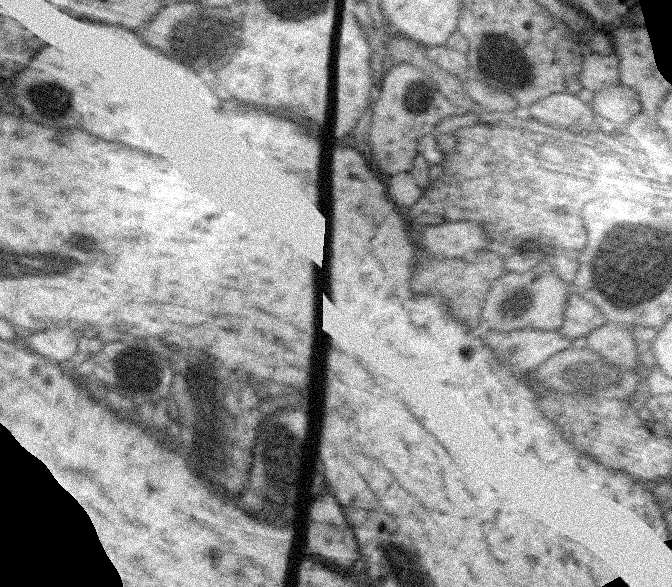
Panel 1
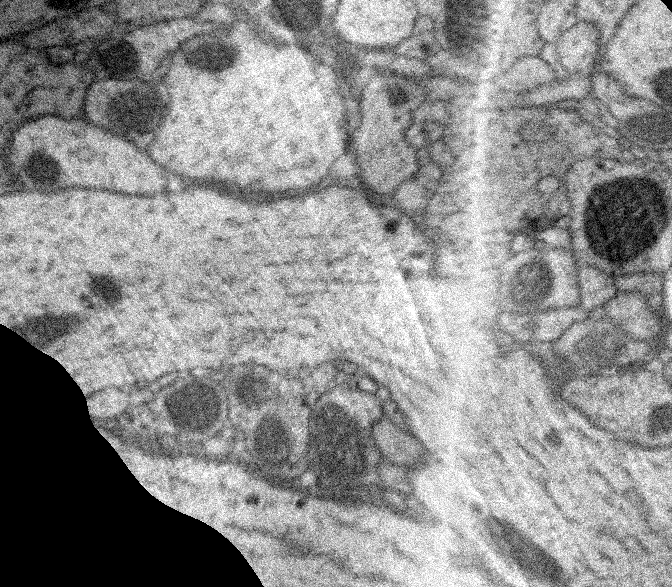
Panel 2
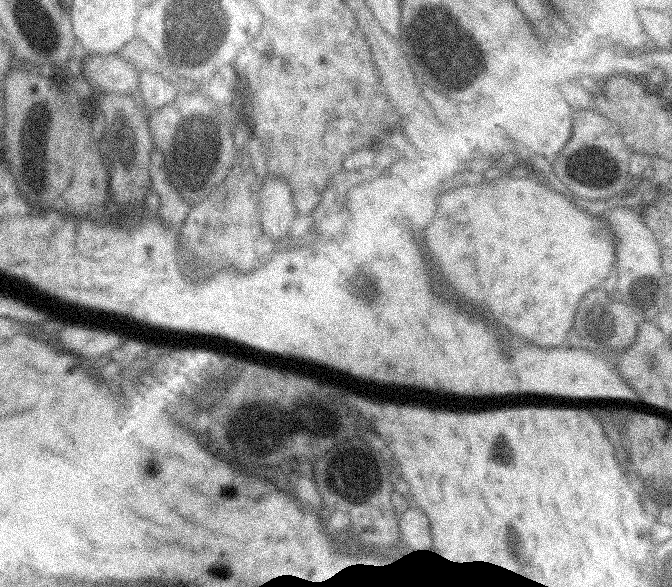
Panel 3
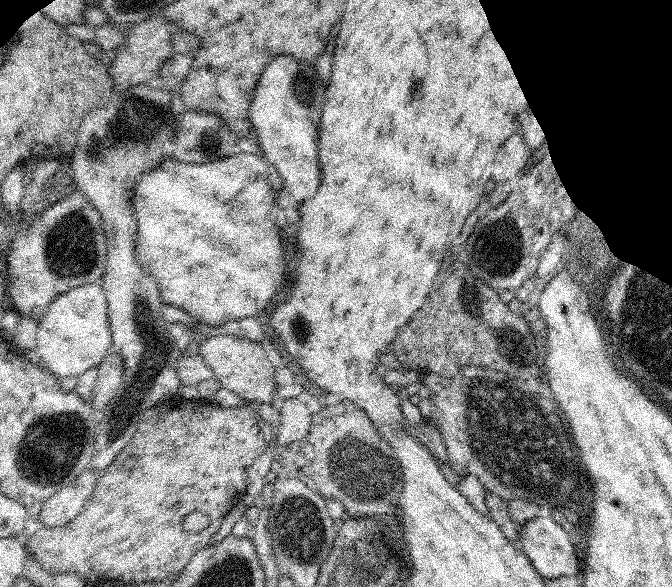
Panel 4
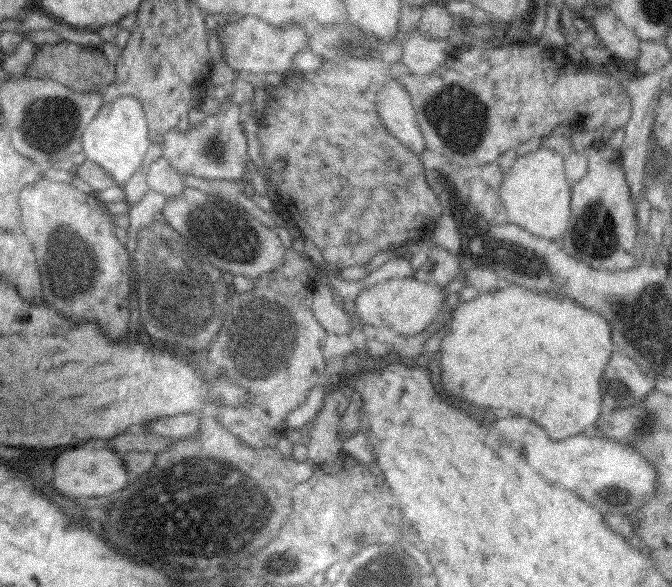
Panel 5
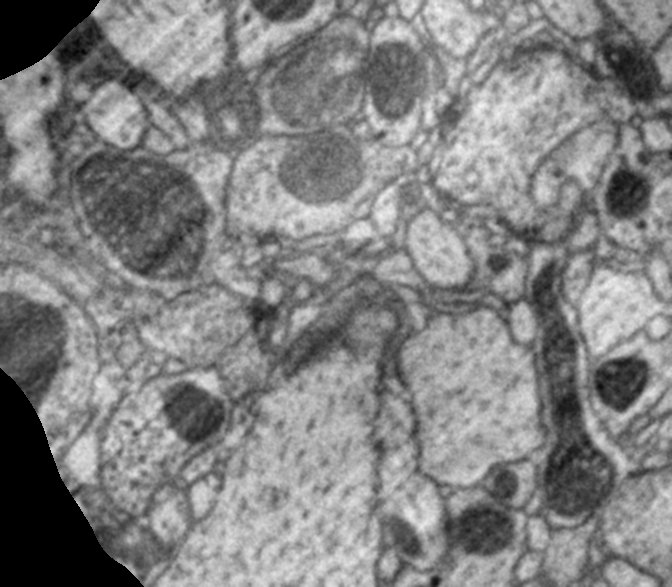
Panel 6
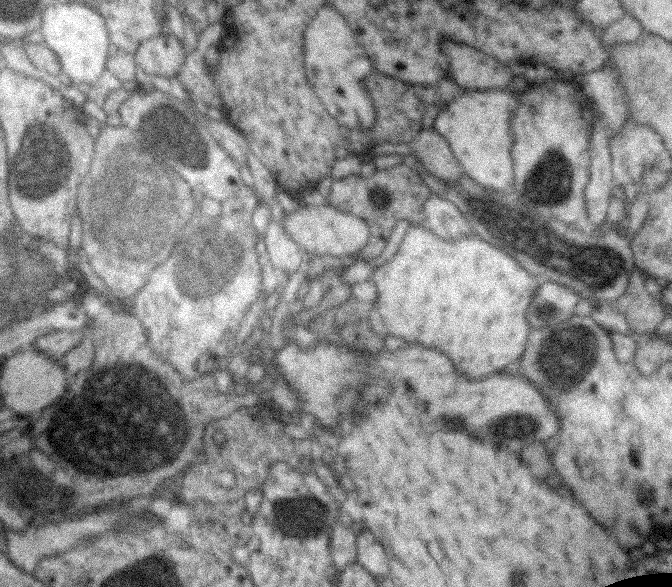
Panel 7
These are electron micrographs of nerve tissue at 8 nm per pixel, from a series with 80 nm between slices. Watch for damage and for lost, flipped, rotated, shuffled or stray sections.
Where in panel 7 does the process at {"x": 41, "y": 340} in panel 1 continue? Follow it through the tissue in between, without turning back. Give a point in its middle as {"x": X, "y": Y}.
{"x": 371, "y": 555}

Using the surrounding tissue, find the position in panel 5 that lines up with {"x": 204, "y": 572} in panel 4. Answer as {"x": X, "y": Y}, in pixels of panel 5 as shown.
{"x": 237, "y": 138}

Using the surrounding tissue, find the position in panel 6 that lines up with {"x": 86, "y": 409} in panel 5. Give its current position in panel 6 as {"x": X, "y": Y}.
{"x": 177, "y": 81}

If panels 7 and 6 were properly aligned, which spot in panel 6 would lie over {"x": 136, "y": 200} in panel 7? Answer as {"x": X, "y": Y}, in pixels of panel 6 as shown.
{"x": 318, "y": 84}

